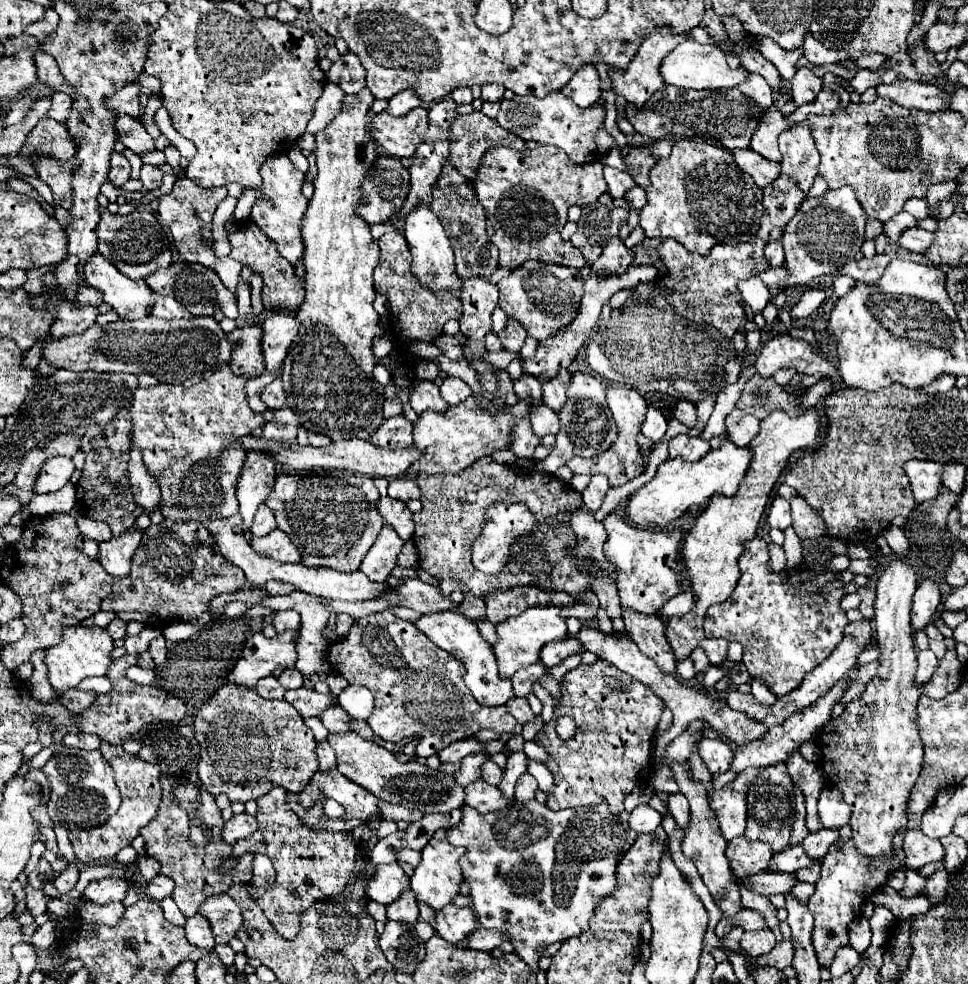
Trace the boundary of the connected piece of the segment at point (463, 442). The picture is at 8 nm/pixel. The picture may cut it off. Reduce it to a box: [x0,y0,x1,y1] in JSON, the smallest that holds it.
[405,396,531,476]

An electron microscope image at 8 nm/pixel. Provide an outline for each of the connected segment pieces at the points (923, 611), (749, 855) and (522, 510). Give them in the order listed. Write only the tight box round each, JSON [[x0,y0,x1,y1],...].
[[911,580,941,630],[725,836,773,878],[471,502,537,574]]

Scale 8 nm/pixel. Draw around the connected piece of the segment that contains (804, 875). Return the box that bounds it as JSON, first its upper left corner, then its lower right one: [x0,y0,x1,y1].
[797,864,821,884]

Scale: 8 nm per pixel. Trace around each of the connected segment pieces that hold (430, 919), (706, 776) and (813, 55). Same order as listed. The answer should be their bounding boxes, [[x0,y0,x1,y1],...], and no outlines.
[[418,902,436,929],[689,746,711,792],[803,34,849,66]]

